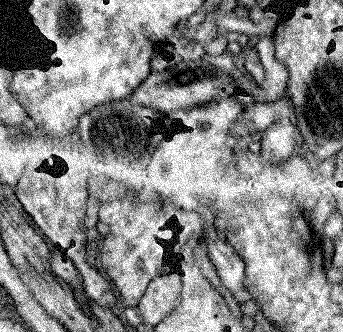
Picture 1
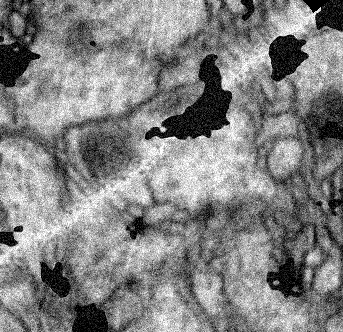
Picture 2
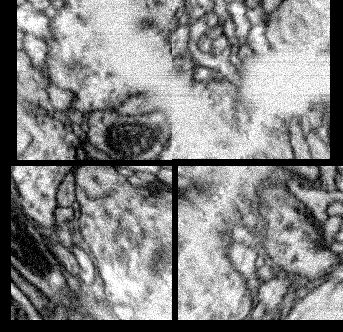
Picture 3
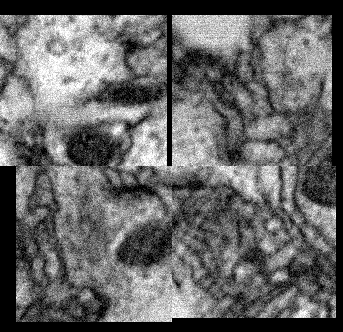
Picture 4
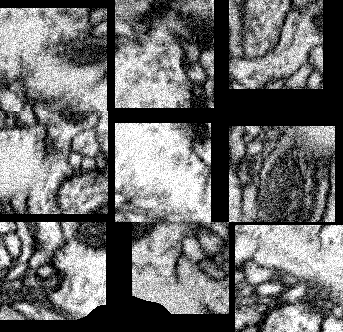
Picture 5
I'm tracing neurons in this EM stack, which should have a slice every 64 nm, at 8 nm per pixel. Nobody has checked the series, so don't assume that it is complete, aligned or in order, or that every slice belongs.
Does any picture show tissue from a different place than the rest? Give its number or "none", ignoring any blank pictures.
none

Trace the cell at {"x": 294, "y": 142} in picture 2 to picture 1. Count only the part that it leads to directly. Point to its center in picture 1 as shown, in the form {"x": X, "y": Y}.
{"x": 278, "y": 144}

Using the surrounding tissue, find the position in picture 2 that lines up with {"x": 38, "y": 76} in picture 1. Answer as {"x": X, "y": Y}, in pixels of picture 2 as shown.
{"x": 32, "y": 83}

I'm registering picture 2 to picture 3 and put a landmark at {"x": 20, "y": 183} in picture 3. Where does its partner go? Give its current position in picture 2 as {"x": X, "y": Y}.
{"x": 9, "y": 206}

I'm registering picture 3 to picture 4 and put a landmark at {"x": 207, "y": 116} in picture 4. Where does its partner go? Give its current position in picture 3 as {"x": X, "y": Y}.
{"x": 223, "y": 90}

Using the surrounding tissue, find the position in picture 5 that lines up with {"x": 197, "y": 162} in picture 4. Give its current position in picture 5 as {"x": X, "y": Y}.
{"x": 149, "y": 129}

